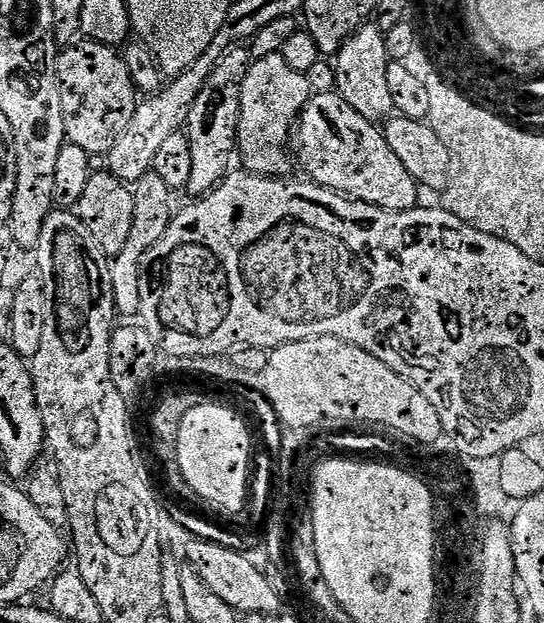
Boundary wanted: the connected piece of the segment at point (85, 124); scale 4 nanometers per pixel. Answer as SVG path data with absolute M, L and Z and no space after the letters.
M94 39L75 41L59 50L58 84L66 142L80 145L91 157L104 157L116 145L116 137L128 129L140 102L125 58L115 48Z

